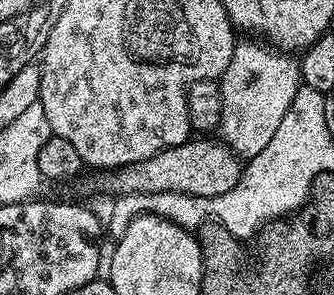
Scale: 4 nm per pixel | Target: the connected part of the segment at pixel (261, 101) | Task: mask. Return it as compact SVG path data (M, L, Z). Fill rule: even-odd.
M261 40L238 41L233 47L231 64L220 76L223 92L223 120L219 127L220 141L232 148L242 159L254 158L275 136L295 92L301 89L301 71L288 53Z

